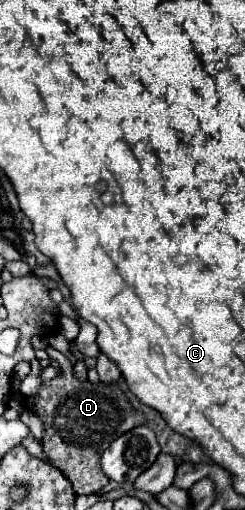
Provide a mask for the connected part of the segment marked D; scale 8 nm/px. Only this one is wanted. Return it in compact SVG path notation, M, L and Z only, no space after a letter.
M47 348L49 358L59 362L63 374L43 382L43 388L37 396L31 400L27 398L27 408L31 408L45 424L45 436L41 440L43 452L51 460L55 468L59 468L73 484L75 494L97 494L109 478L99 468L99 456L103 450L121 434L133 430L135 426L141 426L147 422L143 412L135 410L133 404L127 400L123 390L117 382L105 384L105 382L81 382L75 372L71 360L67 360L61 352L55 348Z

